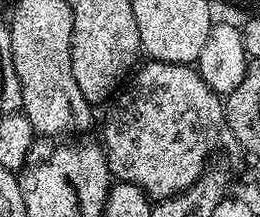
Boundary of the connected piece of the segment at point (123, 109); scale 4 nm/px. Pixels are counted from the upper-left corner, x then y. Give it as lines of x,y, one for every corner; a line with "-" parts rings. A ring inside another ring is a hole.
145,62
123,86
120,101
107,106
102,148
117,182
134,183
149,198
163,199
185,193
199,180
212,152
224,137
226,141
229,131
221,94
215,93
192,65

